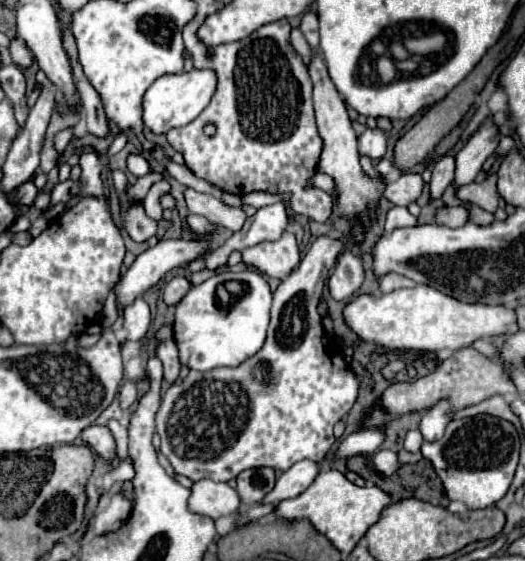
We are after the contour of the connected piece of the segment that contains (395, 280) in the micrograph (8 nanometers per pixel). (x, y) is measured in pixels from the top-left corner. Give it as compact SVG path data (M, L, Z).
M389 273L389 275L385 275L383 281L381 281L381 291L383 291L383 293L391 293L391 291L395 291L395 289L399 289L399 287L407 287L407 279L405 279L403 275Z

